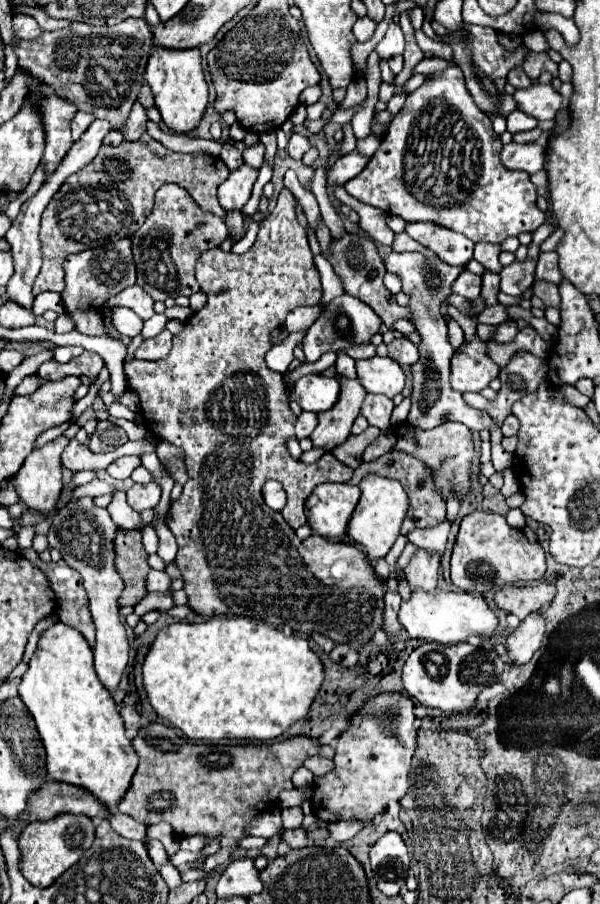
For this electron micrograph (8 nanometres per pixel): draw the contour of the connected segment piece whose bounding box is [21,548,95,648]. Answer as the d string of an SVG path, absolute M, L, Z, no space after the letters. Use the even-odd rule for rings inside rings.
M29 548L21 550L21 554L31 560L39 570L45 572L45 576L51 582L51 588L57 594L57 616L63 624L79 630L89 646L95 646L95 626L91 624L91 614L89 614L88 598L83 588L83 580L79 572L69 568L65 562L55 562L55 564L45 564L41 562L39 554Z

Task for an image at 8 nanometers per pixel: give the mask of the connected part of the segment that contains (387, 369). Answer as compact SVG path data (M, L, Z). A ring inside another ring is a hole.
M381 356L357 360L357 378L367 392L385 394L387 398L393 398L405 386L405 374L401 366L395 360Z

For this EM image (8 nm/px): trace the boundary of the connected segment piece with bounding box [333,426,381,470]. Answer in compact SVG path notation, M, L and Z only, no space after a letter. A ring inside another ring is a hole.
M369 426L363 434L359 434L359 436L351 436L345 444L341 444L339 448L335 448L335 452L333 452L333 456L341 462L341 464L345 464L345 466L349 466L349 468L357 468L359 464L361 464L361 454L363 454L363 450L379 436L379 428L375 428L375 426Z

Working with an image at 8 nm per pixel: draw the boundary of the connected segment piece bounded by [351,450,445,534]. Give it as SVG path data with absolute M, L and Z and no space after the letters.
M391 450L387 454L383 454L381 458L373 460L373 462L363 462L353 478L351 478L351 484L359 484L363 480L363 476L369 476L369 474L377 474L377 476L385 476L385 478L393 478L393 480L399 480L409 496L409 510L407 510L407 516L405 516L405 522L401 526L401 534L407 534L411 532L413 528L427 528L427 526L435 526L439 524L443 518L445 518L445 502L443 502L443 496L441 492L437 490L435 486L435 480L433 480L433 472L429 466L425 466L425 462L421 462L419 458L415 458L413 454L407 454L403 450Z

